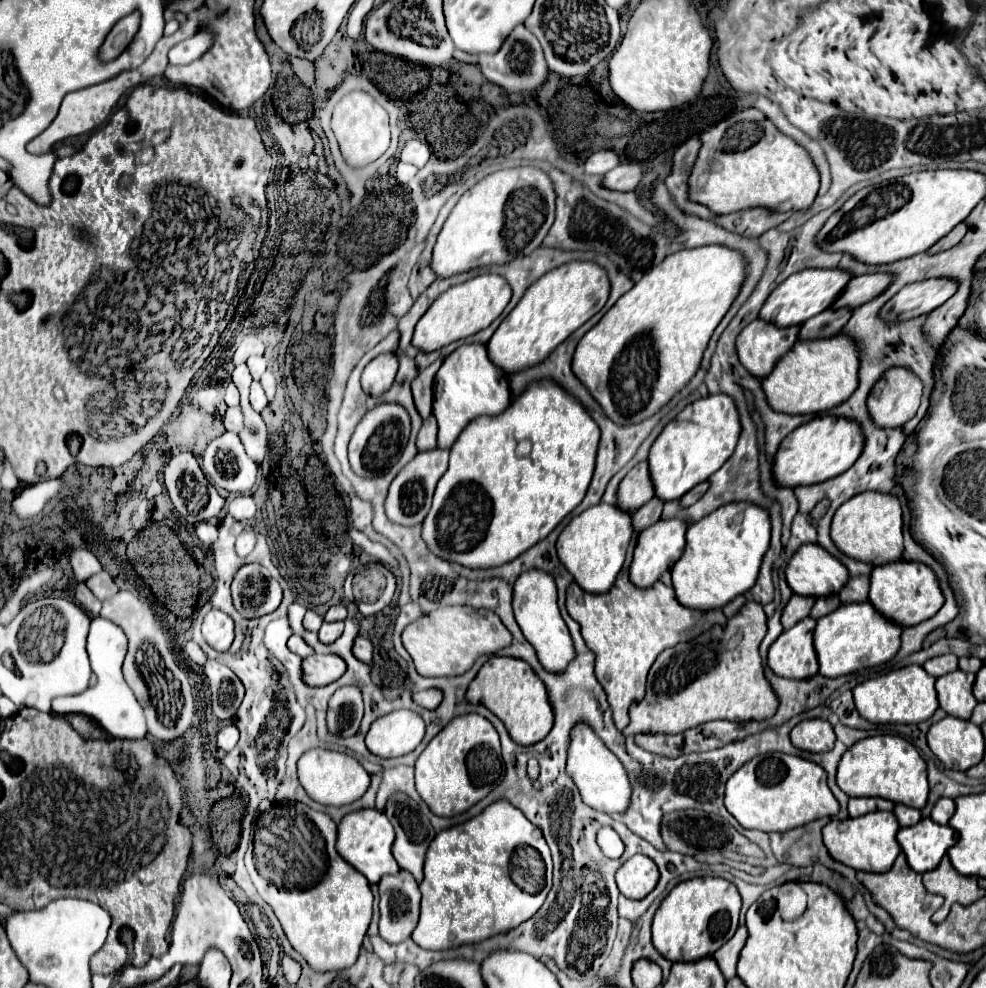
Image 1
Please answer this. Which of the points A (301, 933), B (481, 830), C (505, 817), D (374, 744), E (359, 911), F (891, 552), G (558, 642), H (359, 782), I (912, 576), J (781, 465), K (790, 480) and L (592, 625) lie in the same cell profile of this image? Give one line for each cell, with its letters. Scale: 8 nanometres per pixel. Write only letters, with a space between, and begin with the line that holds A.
A E
B C
D
F
G
H
I
J K
L

